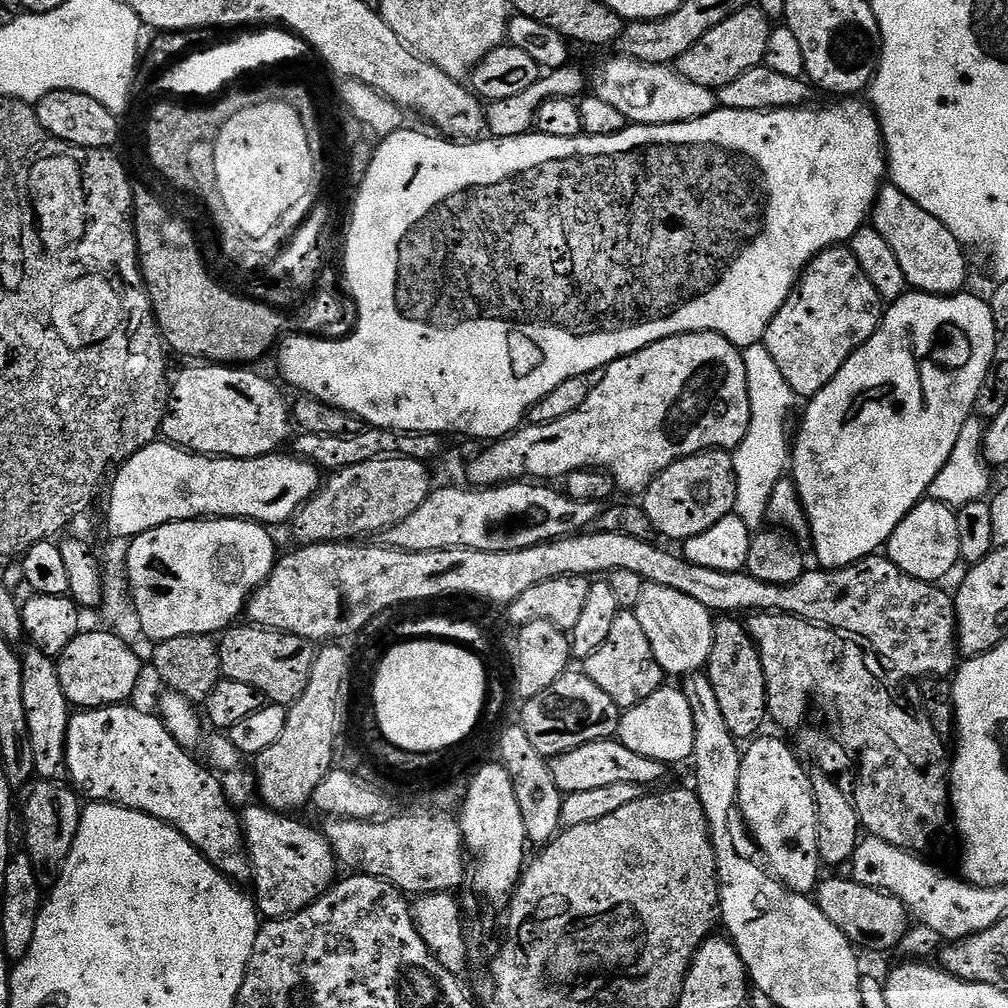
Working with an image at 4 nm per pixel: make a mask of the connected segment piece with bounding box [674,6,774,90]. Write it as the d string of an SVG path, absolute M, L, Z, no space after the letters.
M759 6L738 10L734 14L730 14L730 18L726 18L726 22L718 22L718 26L714 26L714 30L706 30L706 34L702 34L702 38L698 38L698 42L694 42L694 46L690 46L690 50L686 50L686 54L682 54L676 59L674 67L682 74L682 78L694 82L694 86L706 86L719 90L722 86L726 86L726 82L734 82L734 78L746 74L746 70L754 70L765 63L773 27L773 21L766 18L766 14Z

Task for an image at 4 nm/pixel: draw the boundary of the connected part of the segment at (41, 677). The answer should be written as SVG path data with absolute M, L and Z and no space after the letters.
M31 646L23 649L22 703L26 710L26 722L30 726L30 747L34 753L36 776L41 780L63 781L68 775L66 766L66 730L72 717L66 694L62 694L62 682L58 679L56 660Z

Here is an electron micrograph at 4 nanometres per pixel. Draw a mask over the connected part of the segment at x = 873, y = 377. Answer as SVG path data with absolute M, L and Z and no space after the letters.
M909 290L902 298L891 301L887 305L884 317L880 319L878 330L846 358L842 370L826 382L826 386L816 396L807 401L808 409L804 412L804 421L800 429L795 429L794 443L790 448L790 479L796 485L801 506L804 507L809 530L810 544L816 551L816 560L821 569L831 570L845 568L862 558L879 553L887 545L894 530L910 514L915 504L920 503L928 494L930 482L938 478L938 470L946 466L946 458L950 458L950 450L954 450L954 442L958 442L958 434L962 434L962 426L973 419L978 390L982 390L982 382L986 378L986 370L990 370L992 359L996 353L998 333L994 326L994 314L990 310L987 299L979 300L976 296L953 294L950 296L935 296L929 292Z

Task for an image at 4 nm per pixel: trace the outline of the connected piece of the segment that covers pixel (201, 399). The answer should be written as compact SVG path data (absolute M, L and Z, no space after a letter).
M188 366L188 367L192 367L192 368L186 369L185 372L178 373L176 376L176 381L174 382L171 381L171 384L170 384L170 395L168 398L168 412L164 416L164 426L162 429L163 439L167 441L167 443L175 444L176 447L178 448L185 448L187 452L197 452L199 456L210 456L213 458L223 458L226 460L245 460L246 458L258 458L259 456L270 456L270 455L273 455L273 453L275 453L277 450L283 449L280 447L282 447L284 443L285 443L284 447L285 445L289 443L290 437L293 435L293 432L294 432L294 425L292 423L292 413L290 411L289 401L287 402L284 401L283 394L280 393L279 390L276 389L275 386L272 385L271 382L268 381L266 377L259 376L258 373L252 372L256 370L249 370L247 367L244 367L244 366Z

